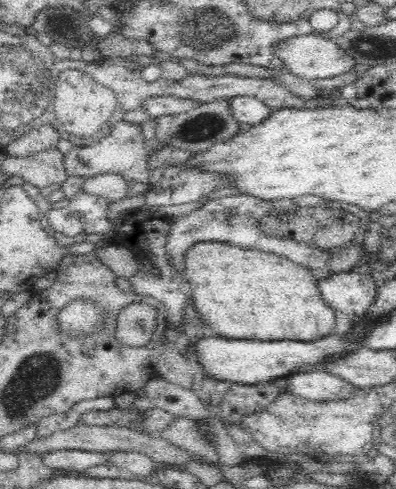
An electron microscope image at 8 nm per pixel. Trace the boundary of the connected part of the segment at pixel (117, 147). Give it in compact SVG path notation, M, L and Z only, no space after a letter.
M124 120L115 123L114 127L110 130L109 135L103 137L100 141L94 142L89 146L73 146L64 155L64 168L69 176L83 176L91 177L97 174L117 174L123 177L123 180L127 182L127 197L136 196L145 193L148 189L148 183L150 180L150 169L148 166L148 151L145 150L145 137L143 135L143 129L139 122L133 125L133 123L126 122Z

